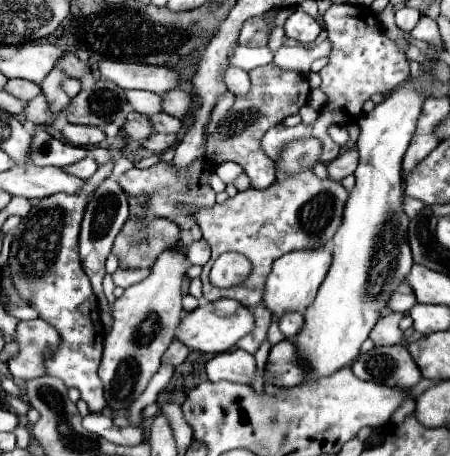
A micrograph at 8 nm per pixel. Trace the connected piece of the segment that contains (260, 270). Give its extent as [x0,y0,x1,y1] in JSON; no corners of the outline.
[195,138,349,353]

